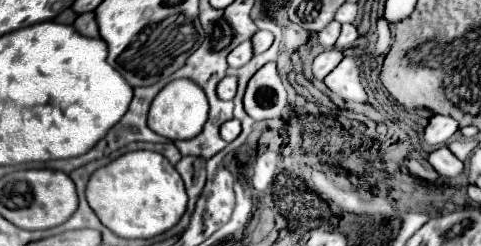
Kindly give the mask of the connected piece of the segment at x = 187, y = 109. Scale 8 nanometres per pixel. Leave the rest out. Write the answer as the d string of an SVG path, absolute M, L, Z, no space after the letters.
M175 79L169 85L165 85L159 91L159 95L153 99L147 125L151 131L155 131L157 135L169 141L187 141L199 135L199 131L207 121L207 111L209 111L209 103L207 97L203 95L203 89L189 79Z

